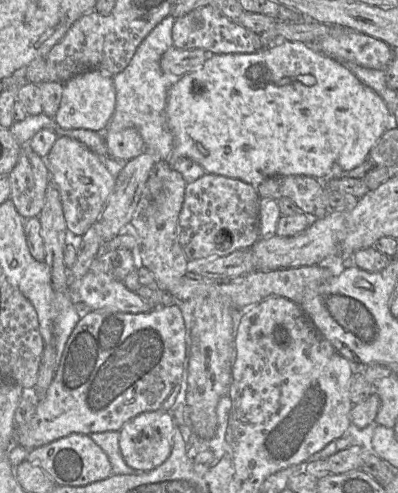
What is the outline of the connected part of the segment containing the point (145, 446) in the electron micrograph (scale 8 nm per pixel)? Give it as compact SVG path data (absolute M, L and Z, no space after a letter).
M169 411L138 414L120 429L119 446L126 464L137 471L150 471L163 464L171 454L175 422Z

